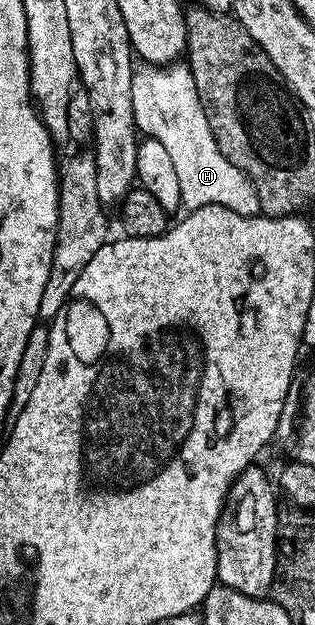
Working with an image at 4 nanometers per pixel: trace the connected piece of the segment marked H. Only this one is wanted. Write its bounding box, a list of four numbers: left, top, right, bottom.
[132,64,259,217]

